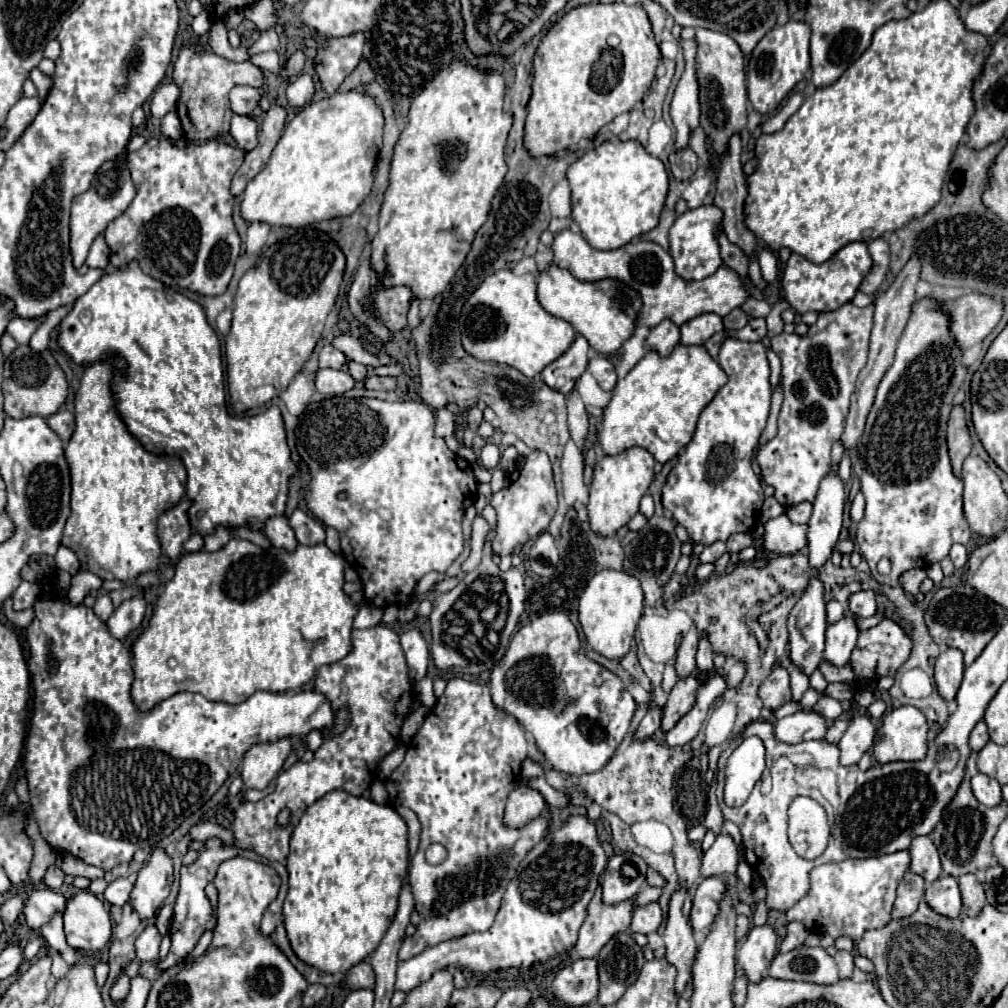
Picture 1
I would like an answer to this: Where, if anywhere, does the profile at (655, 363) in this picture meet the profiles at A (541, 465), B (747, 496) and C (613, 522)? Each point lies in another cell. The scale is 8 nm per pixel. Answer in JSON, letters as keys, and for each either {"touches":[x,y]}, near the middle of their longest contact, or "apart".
{"A":"apart","B":{"touches":[707,404]},"C":{"touches":[636,446]}}

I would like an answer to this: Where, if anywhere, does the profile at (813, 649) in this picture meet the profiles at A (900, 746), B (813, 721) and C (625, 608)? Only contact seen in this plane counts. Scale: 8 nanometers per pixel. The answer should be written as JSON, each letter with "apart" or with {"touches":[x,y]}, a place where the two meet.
{"A":"apart","B":"apart","C":"apart"}

